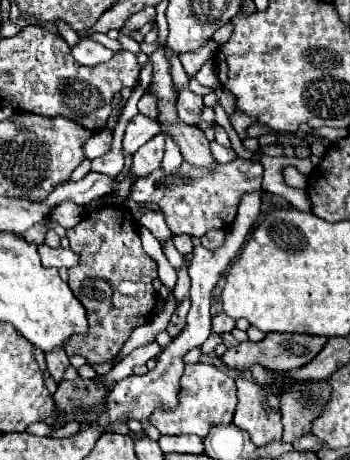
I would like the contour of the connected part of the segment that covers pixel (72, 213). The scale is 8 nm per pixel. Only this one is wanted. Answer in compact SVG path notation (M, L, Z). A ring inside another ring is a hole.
M62 203L62 207L52 211L52 219L58 221L60 225L76 225L78 221L82 221L82 217L84 209L76 207L76 203Z

